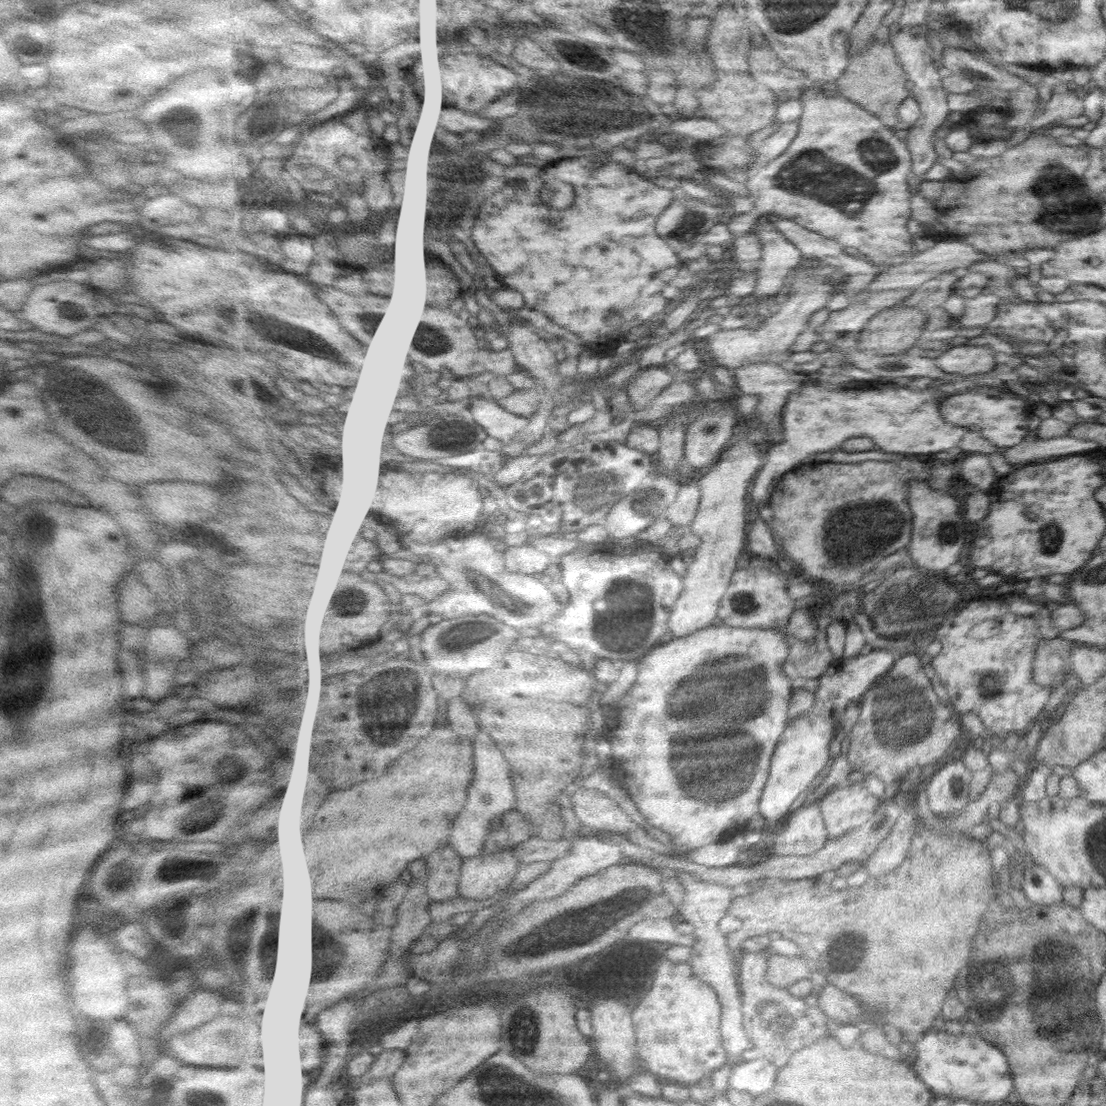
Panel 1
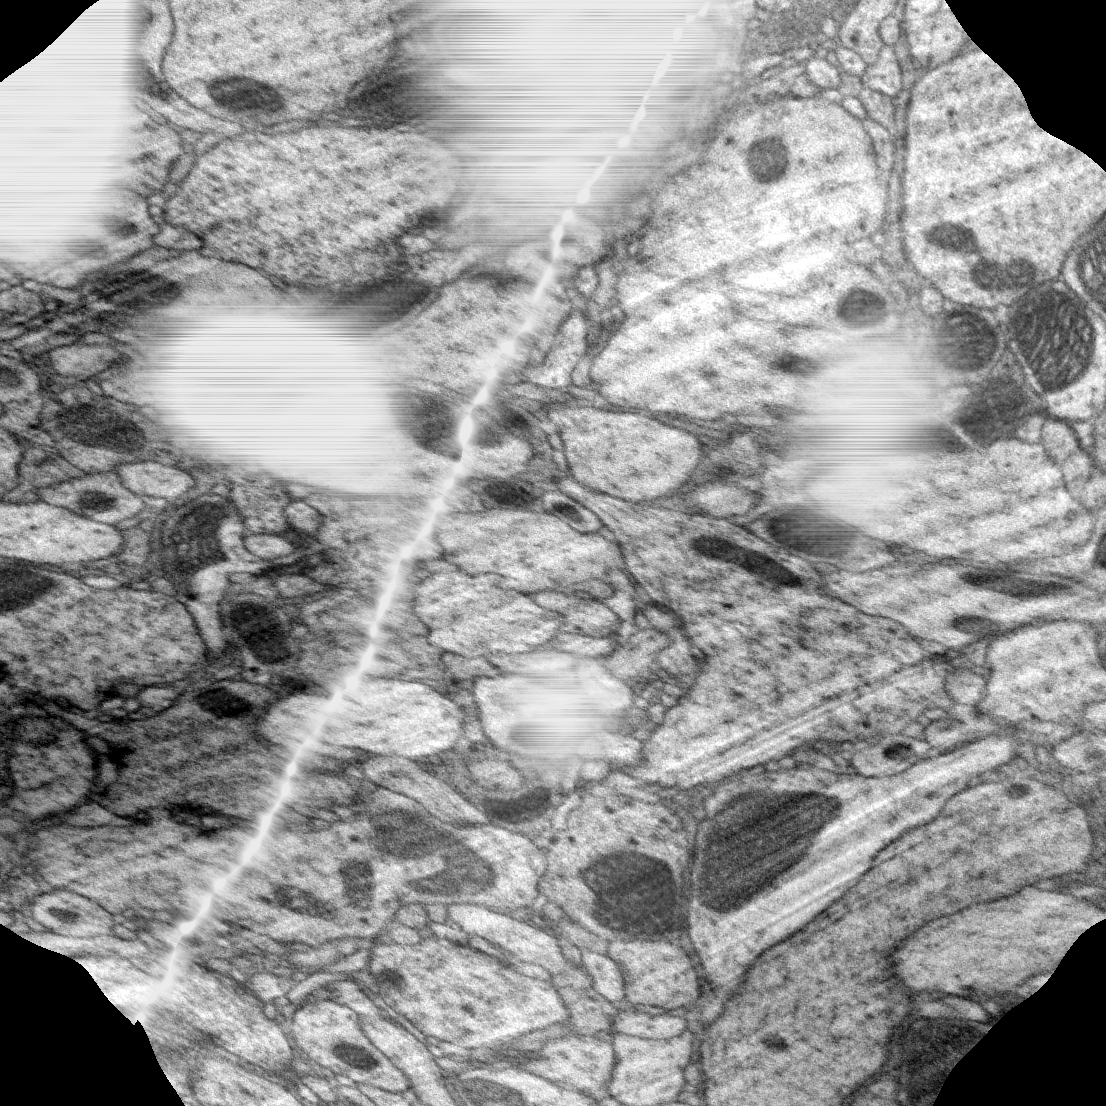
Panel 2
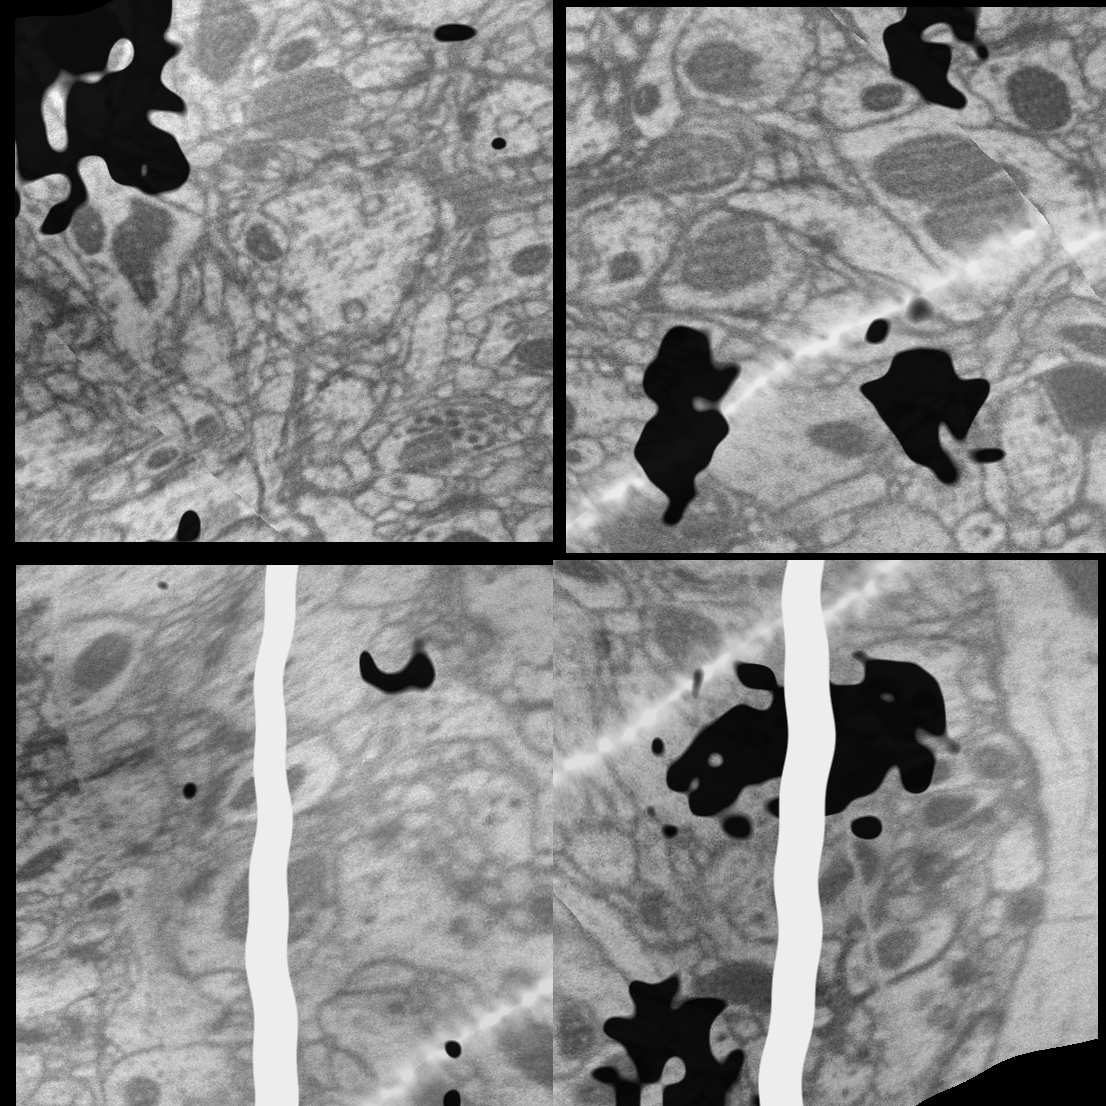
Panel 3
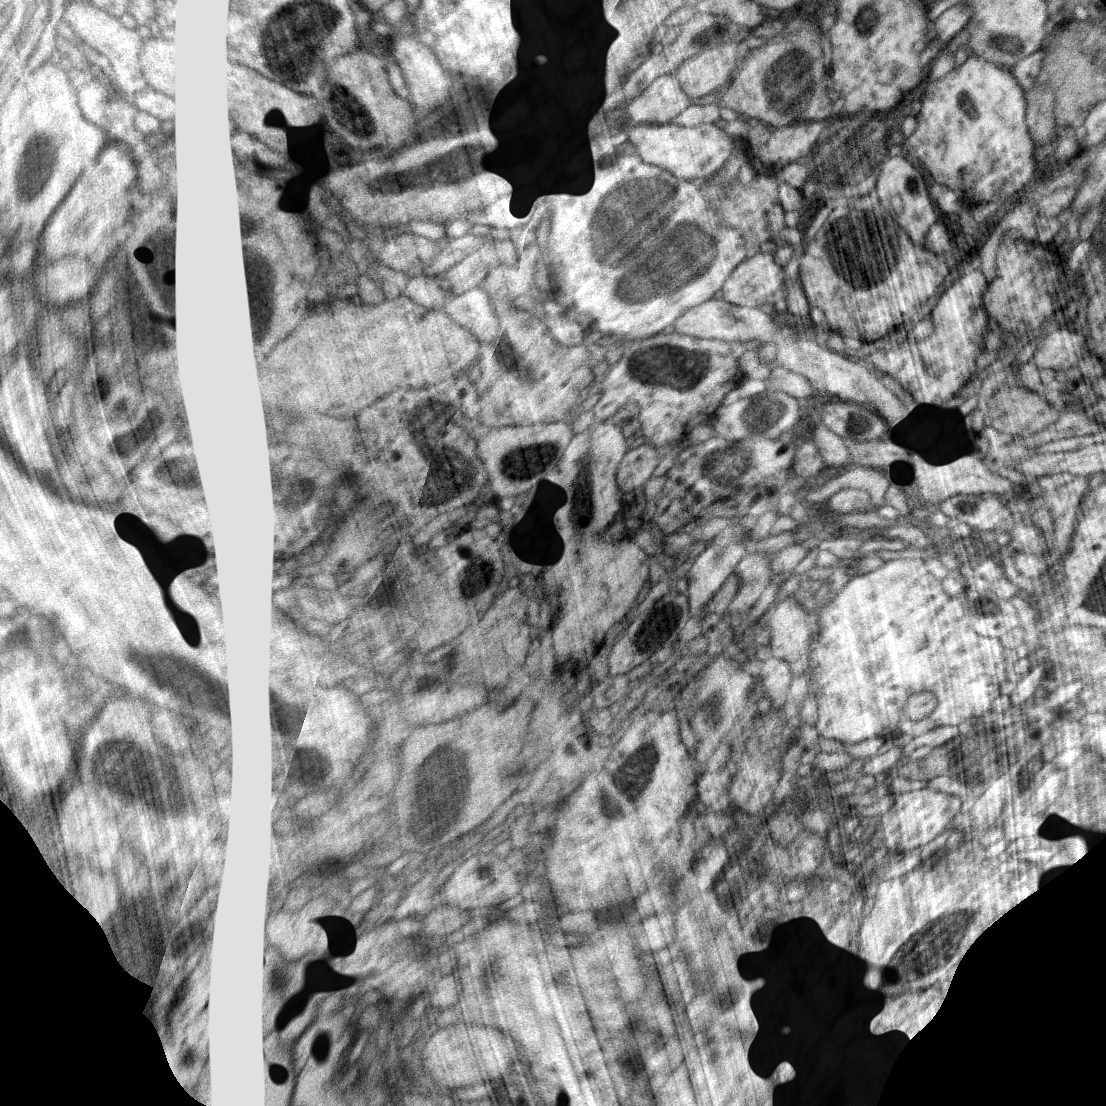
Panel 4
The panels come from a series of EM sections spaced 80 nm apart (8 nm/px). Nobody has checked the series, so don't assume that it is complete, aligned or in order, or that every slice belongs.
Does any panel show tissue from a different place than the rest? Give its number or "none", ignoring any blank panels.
2

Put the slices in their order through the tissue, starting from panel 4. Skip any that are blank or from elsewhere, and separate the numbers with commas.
4, 1, 3

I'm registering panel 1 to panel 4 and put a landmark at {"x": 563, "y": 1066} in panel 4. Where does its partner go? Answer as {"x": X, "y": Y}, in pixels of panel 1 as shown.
{"x": 2, "y": 149}

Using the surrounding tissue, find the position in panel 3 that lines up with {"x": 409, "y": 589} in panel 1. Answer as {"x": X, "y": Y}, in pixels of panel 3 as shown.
{"x": 83, "y": 1087}

